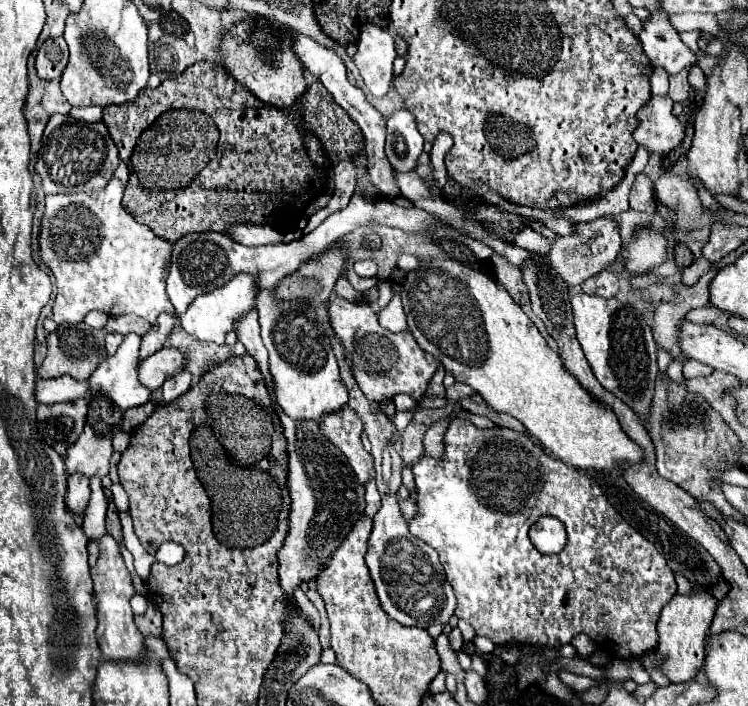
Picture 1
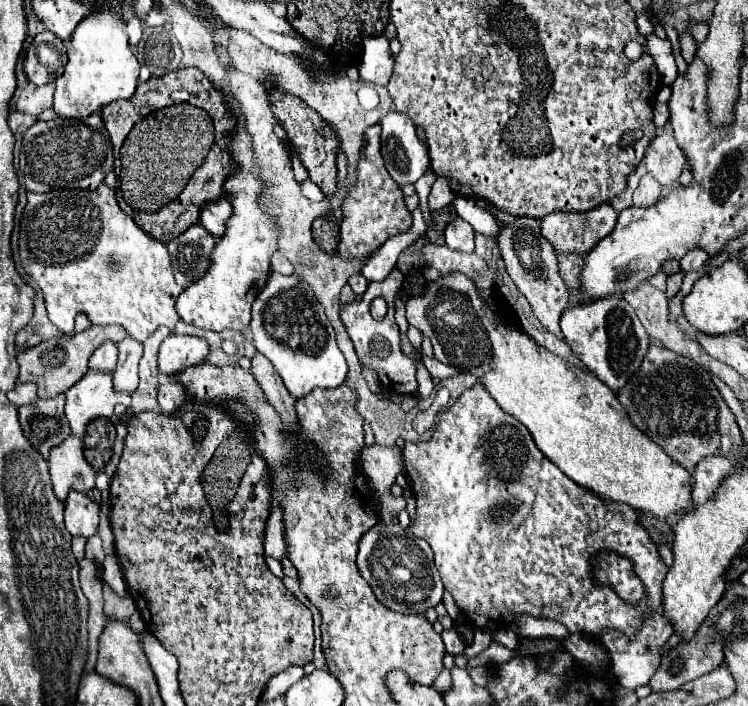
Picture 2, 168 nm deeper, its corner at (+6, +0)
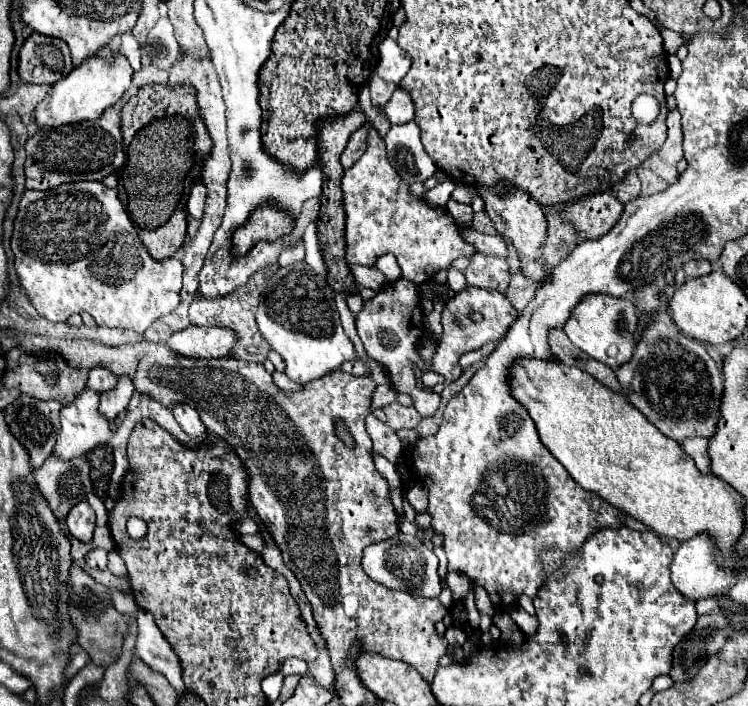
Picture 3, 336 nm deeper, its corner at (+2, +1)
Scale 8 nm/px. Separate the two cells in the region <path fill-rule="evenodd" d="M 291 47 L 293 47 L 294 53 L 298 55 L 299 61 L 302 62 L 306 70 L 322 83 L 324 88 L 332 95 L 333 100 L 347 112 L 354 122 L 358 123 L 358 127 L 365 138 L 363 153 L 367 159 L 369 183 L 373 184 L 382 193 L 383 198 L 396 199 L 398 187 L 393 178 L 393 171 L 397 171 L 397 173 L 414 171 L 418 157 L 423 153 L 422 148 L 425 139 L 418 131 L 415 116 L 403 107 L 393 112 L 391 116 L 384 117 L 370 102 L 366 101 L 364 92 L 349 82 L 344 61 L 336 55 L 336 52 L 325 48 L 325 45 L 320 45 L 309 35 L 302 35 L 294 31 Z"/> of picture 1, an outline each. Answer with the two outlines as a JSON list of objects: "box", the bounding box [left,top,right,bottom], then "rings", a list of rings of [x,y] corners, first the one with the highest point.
[{"box":[291,31,398,200],"rings":[[[294,31],[292,34],[291,47],[293,47],[294,53],[298,55],[299,61],[302,62],[306,70],[312,73],[317,81],[322,83],[324,88],[332,95],[333,100],[347,112],[348,116],[354,122],[358,123],[358,127],[365,138],[365,150],[363,153],[367,159],[367,177],[369,183],[373,184],[382,193],[383,198],[389,200],[396,199],[398,187],[393,178],[392,165],[390,165],[390,161],[385,154],[387,117],[384,117],[370,102],[366,101],[367,98],[360,88],[353,86],[349,82],[344,61],[336,55],[334,50],[325,48],[325,45],[320,45],[318,41],[314,41],[309,35],[302,35],[297,31]]]},{"box":[385,108,424,173],"rings":[[[407,108],[387,116],[385,154],[397,173],[410,173],[423,153],[424,137],[418,131],[415,116]]]}]

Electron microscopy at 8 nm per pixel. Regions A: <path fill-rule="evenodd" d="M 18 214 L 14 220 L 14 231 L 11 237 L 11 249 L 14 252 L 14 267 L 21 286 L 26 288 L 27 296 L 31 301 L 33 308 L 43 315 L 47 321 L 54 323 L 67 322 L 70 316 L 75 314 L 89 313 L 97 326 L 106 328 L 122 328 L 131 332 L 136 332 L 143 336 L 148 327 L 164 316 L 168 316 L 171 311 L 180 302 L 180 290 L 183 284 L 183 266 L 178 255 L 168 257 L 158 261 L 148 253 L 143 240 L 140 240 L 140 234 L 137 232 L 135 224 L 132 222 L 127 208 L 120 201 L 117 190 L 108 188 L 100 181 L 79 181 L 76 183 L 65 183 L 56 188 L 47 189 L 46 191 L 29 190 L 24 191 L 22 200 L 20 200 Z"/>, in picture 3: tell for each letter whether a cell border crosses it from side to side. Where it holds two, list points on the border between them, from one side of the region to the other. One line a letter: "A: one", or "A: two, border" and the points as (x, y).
A: one

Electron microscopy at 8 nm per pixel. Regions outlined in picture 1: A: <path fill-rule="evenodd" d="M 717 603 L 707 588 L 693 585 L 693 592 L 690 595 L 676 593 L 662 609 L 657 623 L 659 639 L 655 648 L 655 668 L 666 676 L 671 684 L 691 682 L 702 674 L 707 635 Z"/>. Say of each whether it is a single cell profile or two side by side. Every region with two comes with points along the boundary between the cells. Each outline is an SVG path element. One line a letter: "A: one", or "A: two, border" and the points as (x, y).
A: one

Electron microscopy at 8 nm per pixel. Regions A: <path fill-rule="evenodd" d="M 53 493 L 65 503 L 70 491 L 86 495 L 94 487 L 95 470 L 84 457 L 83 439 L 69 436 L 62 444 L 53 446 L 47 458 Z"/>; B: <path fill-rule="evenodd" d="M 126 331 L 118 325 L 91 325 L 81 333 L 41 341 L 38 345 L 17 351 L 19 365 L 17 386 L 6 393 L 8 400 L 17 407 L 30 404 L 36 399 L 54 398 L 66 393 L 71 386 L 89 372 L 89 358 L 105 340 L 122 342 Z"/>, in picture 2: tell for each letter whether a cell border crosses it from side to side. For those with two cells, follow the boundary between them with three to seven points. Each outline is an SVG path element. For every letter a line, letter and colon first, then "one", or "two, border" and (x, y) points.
A: one
B: two, border (17, 383), (32, 381), (37, 388), (38, 398)

